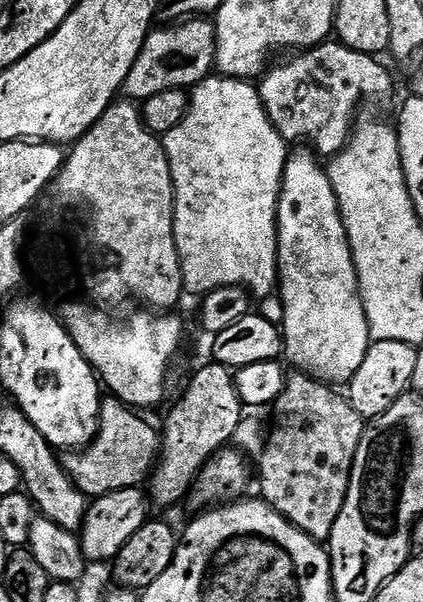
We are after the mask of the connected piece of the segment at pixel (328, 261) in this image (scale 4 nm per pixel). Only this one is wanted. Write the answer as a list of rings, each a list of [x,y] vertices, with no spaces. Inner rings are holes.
[[[295,150],[288,155],[287,165],[283,171],[283,190],[279,194],[277,285],[277,296],[283,299],[281,331],[285,345],[285,360],[292,369],[323,384],[347,386],[350,385],[353,374],[357,374],[361,362],[365,362],[365,354],[370,350],[373,341],[369,334],[369,322],[359,293],[357,270],[347,237],[347,227],[337,202],[337,194],[333,190],[330,178],[327,177],[327,168],[318,162],[320,163],[310,151]]]

